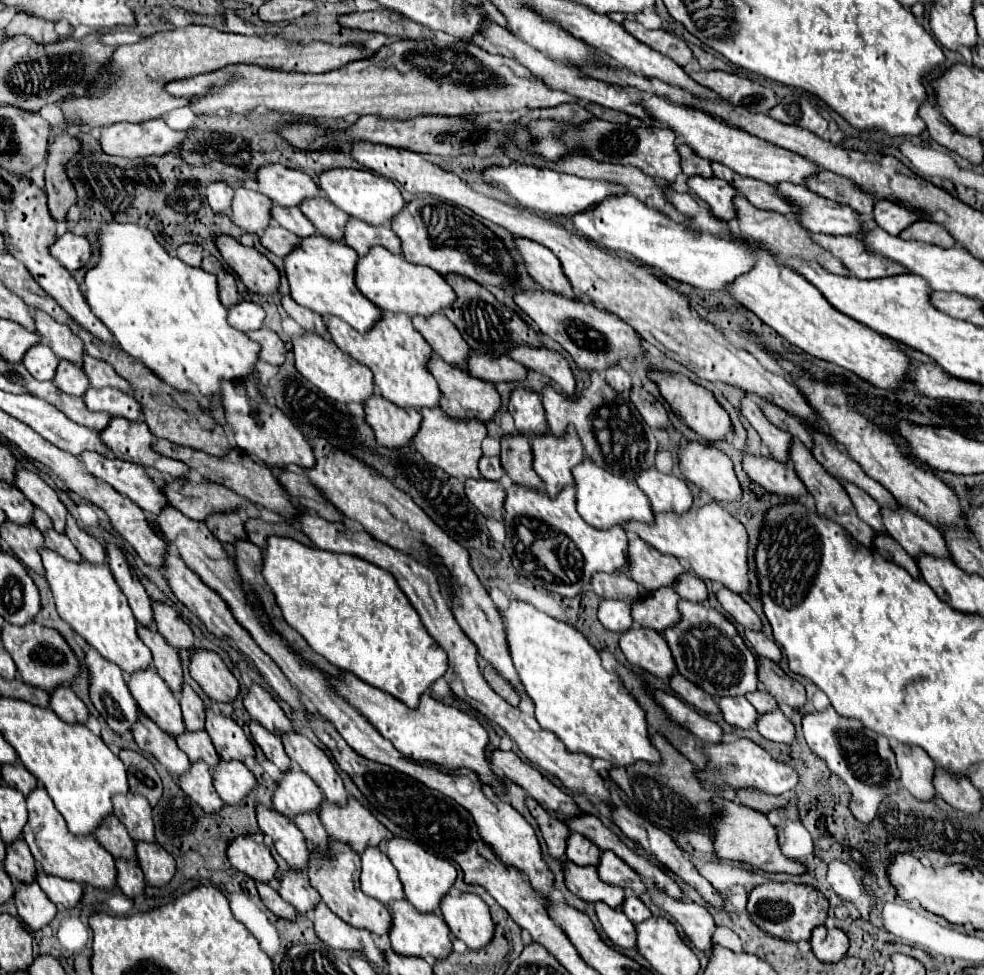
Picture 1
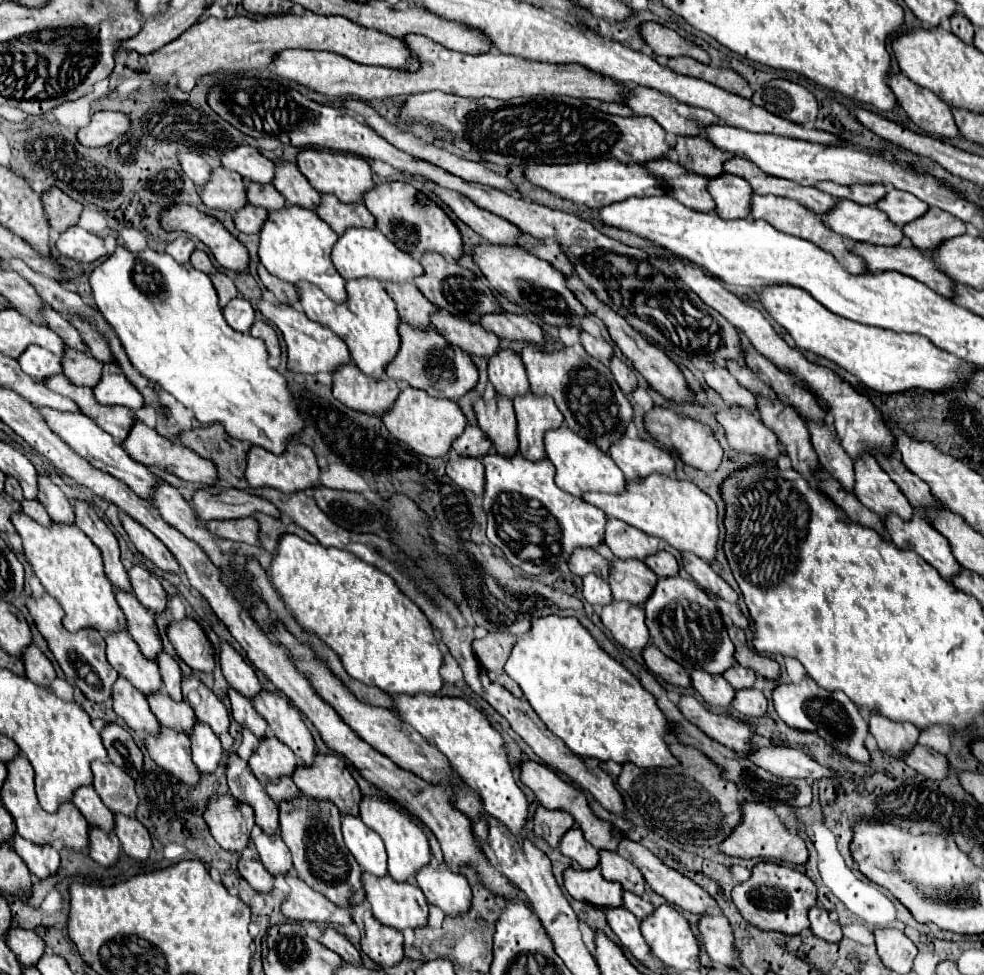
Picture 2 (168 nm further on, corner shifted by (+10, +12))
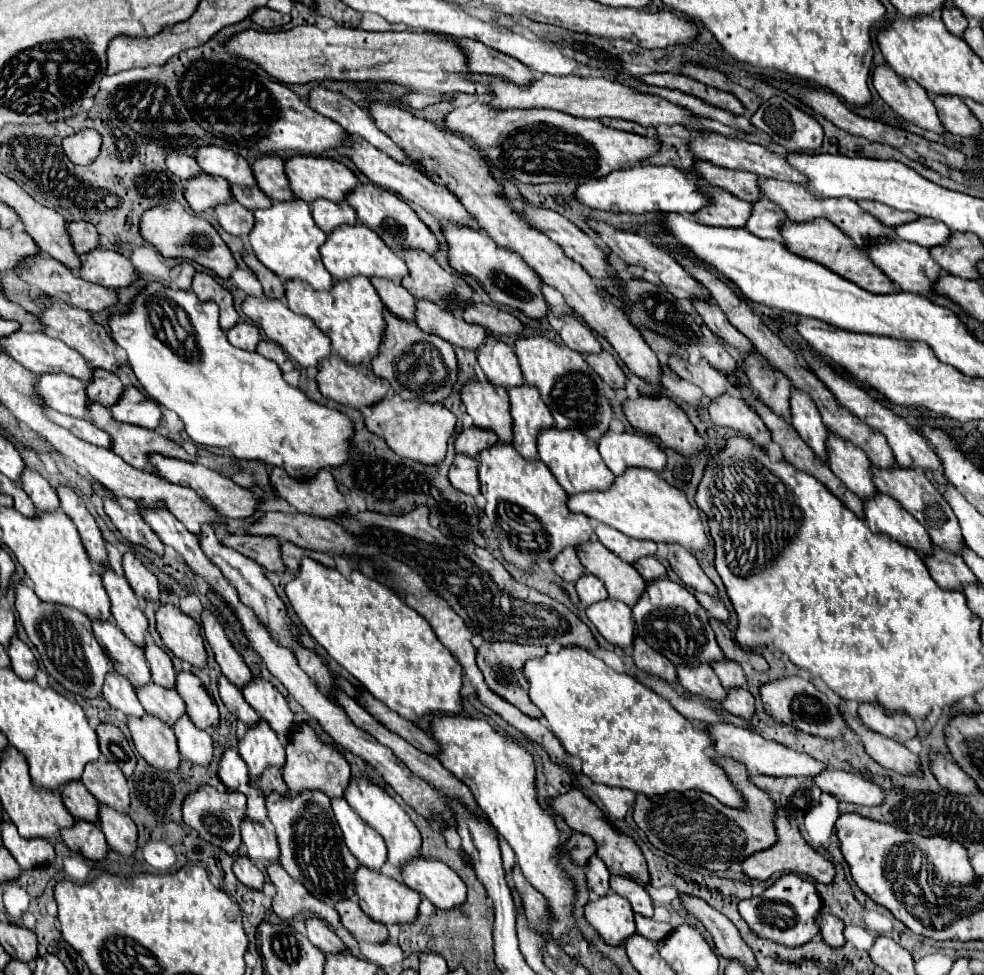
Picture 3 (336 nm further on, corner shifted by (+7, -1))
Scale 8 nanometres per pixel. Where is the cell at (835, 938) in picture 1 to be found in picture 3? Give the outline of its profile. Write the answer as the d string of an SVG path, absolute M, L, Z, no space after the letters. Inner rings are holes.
M818 914L818 926L822 930L822 938L828 946L832 948L838 948L838 946L844 946L846 938L844 938L844 922L838 918L838 916L832 916L832 914Z

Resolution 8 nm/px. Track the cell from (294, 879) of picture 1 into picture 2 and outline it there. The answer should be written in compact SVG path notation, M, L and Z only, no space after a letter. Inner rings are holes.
M257 835L253 837L253 843L259 851L261 863L265 865L265 869L271 875L287 875L293 867L291 867L291 853L287 851L287 845L283 843L281 837L271 837L271 835Z

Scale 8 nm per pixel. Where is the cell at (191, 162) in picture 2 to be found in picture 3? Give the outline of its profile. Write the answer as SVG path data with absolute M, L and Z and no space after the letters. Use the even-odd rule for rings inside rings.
M178 150L166 154L166 166L172 174L180 176L182 180L188 180L200 172L200 166L196 164L196 160L184 152L178 152Z

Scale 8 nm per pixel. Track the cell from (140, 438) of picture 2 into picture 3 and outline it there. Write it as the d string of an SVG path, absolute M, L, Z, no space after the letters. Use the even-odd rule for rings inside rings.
M152 454L150 460L166 480L170 480L172 484L182 484L182 486L192 488L202 500L206 500L206 504L216 508L224 518L250 518L258 510L260 500L254 492L236 486L230 478L204 468L198 462L194 462L194 464L192 462L182 462L182 460L176 460L176 458L164 458L160 454Z

